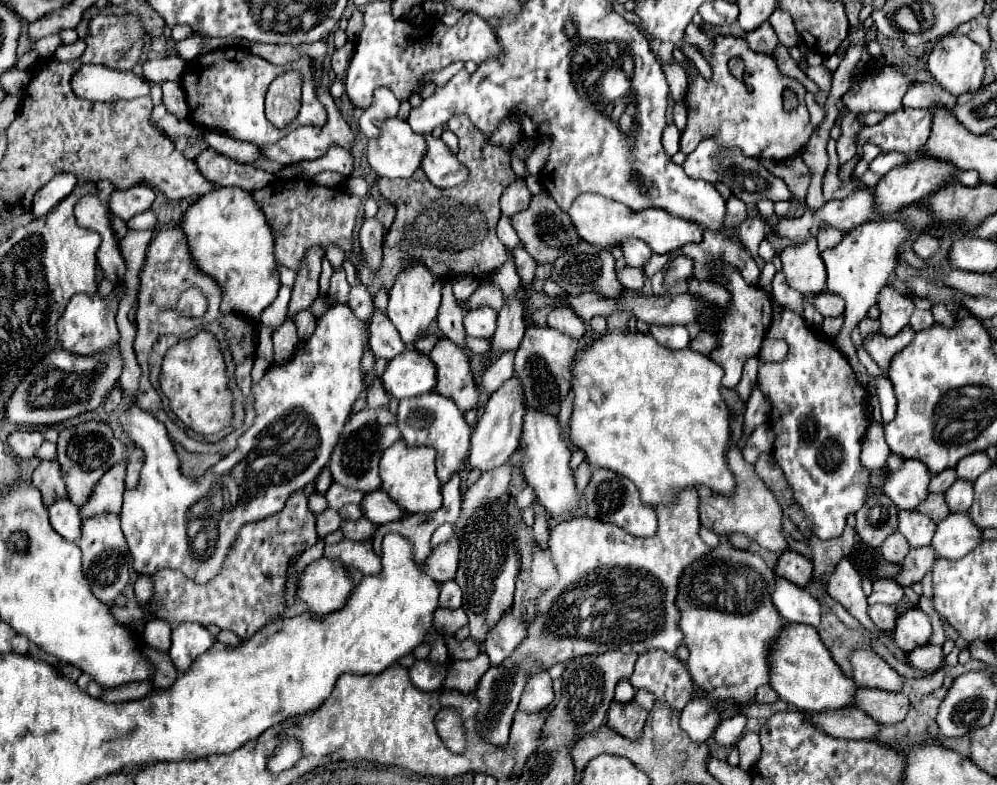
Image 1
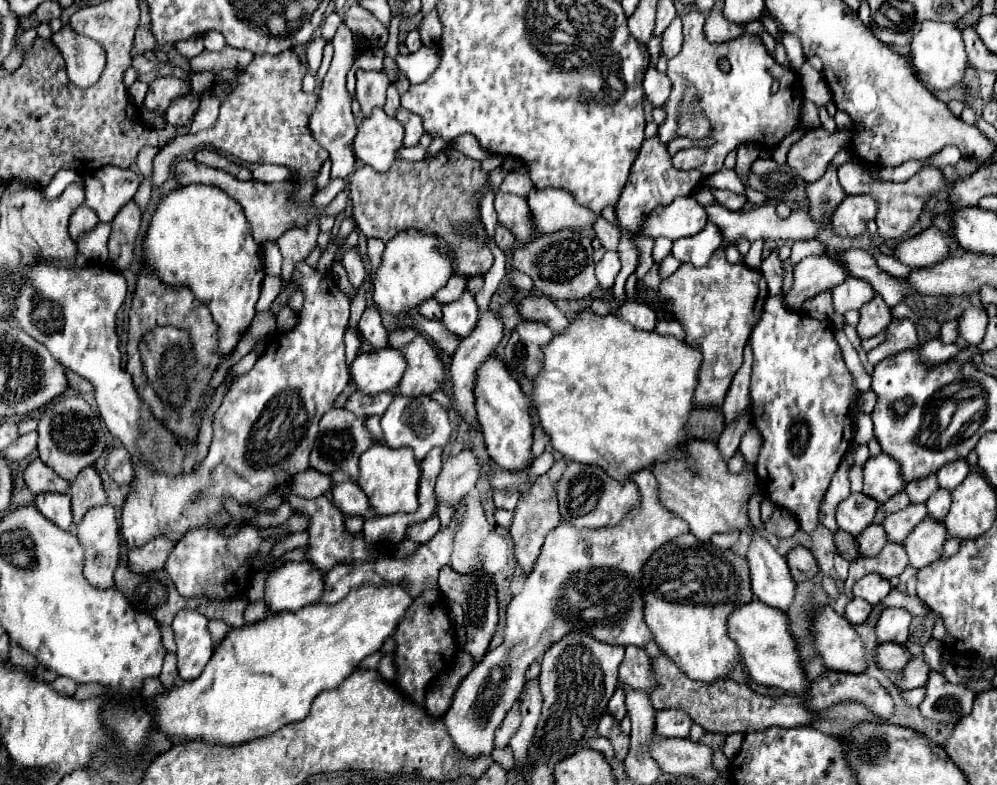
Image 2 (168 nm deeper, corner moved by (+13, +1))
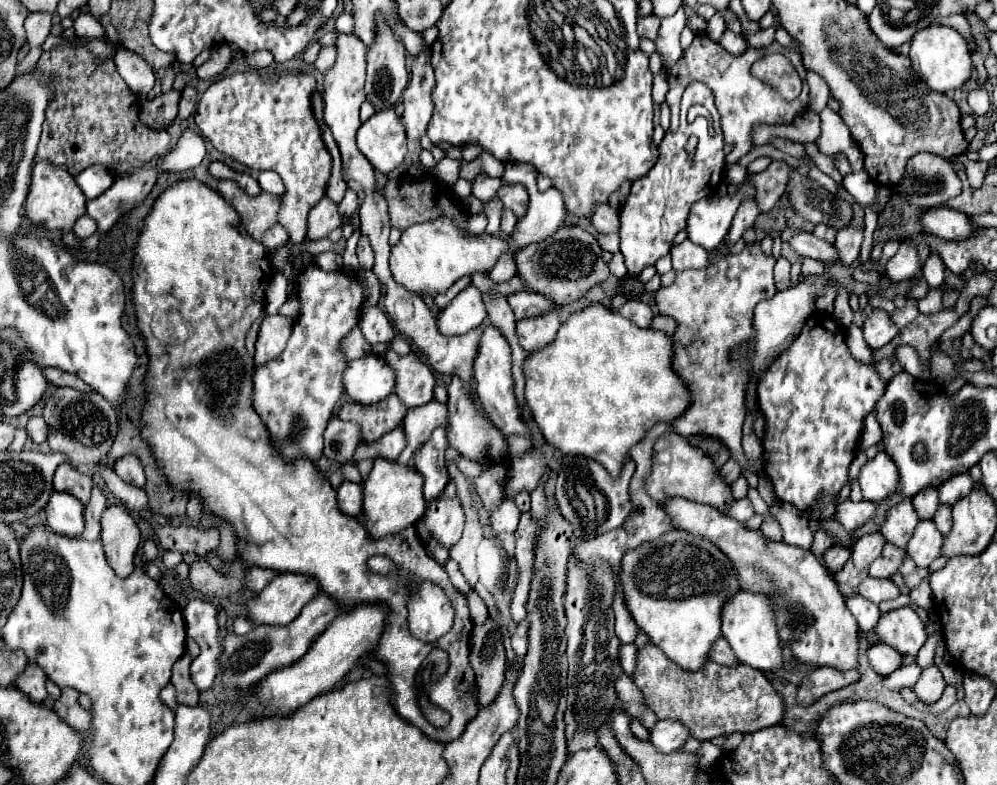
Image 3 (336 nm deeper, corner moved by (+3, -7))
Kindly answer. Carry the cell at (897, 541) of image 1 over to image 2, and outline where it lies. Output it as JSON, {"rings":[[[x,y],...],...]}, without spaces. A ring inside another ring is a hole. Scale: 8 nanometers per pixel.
{"rings":[[[872,524],[856,538],[856,542],[860,544],[860,552],[864,552],[864,556],[878,556],[880,550],[888,544],[886,530],[880,524]]]}

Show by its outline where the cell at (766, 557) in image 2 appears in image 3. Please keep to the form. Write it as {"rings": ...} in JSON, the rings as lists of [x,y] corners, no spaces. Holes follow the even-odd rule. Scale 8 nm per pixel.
{"rings":[[[740,498],[740,500],[734,500],[726,512],[728,516],[732,516],[734,520],[748,520],[754,516],[754,508],[750,504],[748,498]]]}

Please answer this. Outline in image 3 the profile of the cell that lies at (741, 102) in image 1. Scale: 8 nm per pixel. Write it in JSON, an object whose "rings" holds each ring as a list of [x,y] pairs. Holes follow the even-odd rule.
{"rings":[[[696,34],[694,42],[682,52],[680,60],[668,70],[668,82],[670,82],[670,90],[666,94],[666,102],[672,110],[672,124],[670,124],[670,132],[676,130],[678,126],[678,114],[680,114],[680,98],[682,98],[682,92],[686,90],[686,86],[694,80],[698,82],[704,82],[714,98],[716,98],[716,108],[720,112],[720,126],[722,126],[722,132],[724,132],[724,144],[728,144],[732,148],[732,152],[726,156],[726,166],[738,162],[740,156],[748,154],[750,148],[752,148],[752,126],[756,122],[766,122],[766,124],[790,124],[796,116],[800,116],[806,106],[808,106],[808,84],[806,84],[806,68],[802,66],[802,58],[800,54],[788,50],[786,46],[780,46],[778,42],[774,42],[772,46],[768,48],[748,48],[744,54],[730,54],[726,52],[718,42],[710,40],[706,34]],[[774,52],[780,52],[784,56],[790,58],[790,62],[794,64],[794,68],[800,72],[800,78],[804,82],[804,88],[802,88],[802,94],[788,102],[784,98],[774,98],[774,88],[762,80],[758,80],[756,76],[750,74],[750,66],[766,56],[766,54],[774,54]]]}

